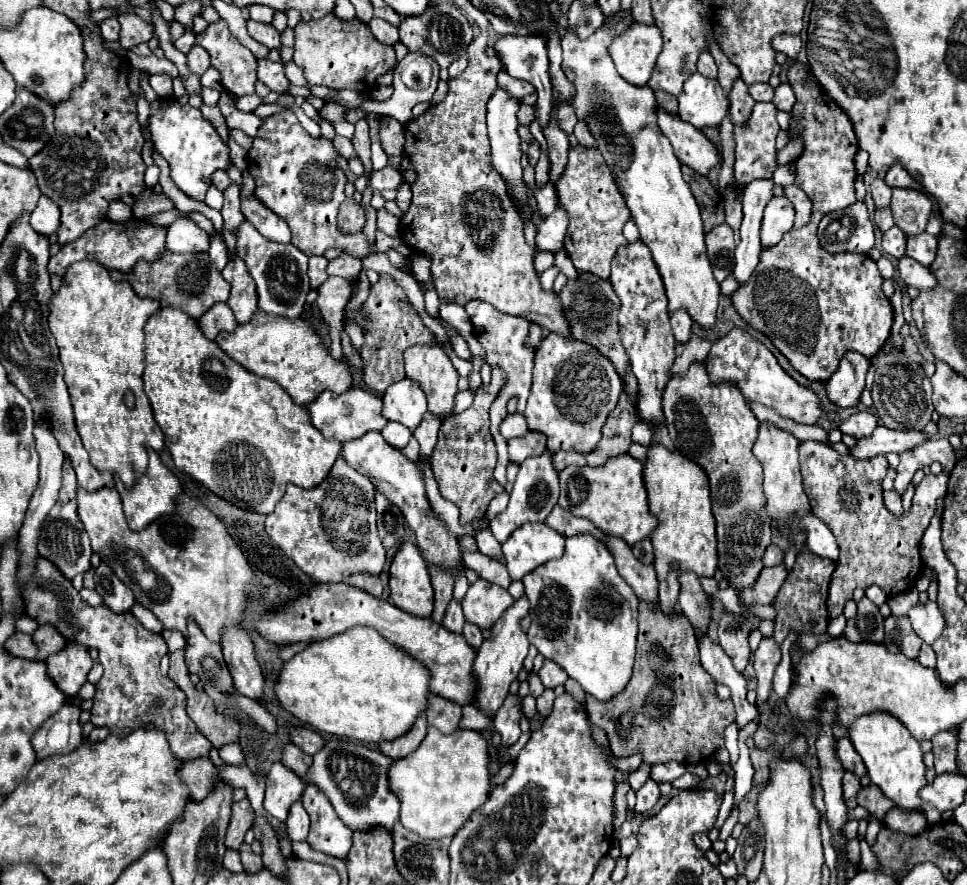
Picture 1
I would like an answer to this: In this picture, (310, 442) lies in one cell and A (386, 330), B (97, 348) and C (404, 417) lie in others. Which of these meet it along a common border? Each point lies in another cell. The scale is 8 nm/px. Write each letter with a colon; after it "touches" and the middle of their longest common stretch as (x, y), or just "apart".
A: apart
B: touches (142, 381)
C: apart

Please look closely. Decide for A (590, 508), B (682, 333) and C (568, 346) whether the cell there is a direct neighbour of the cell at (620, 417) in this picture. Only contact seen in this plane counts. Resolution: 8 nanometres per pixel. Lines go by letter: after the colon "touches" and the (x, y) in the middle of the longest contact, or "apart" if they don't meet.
A: touches (607, 460)
B: apart
C: touches (604, 423)

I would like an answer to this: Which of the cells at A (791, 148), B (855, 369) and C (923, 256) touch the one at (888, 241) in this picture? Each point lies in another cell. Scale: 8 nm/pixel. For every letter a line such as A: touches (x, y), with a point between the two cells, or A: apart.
A: apart
B: apart
C: touches (905, 245)

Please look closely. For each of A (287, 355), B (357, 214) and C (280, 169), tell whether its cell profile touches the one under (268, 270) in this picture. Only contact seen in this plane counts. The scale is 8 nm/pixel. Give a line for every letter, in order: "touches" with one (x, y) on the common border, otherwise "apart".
A: touches (279, 315)
B: apart
C: touches (299, 249)

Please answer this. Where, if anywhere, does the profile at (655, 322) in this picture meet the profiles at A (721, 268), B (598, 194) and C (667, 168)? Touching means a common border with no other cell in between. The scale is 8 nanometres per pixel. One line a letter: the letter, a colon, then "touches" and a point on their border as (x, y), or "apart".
A: apart
B: touches (613, 258)
C: touches (659, 274)

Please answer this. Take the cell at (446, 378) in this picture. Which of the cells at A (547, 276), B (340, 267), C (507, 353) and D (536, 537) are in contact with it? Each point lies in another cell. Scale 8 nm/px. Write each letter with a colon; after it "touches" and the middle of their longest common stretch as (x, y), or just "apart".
A: apart
B: apart
C: apart
D: apart

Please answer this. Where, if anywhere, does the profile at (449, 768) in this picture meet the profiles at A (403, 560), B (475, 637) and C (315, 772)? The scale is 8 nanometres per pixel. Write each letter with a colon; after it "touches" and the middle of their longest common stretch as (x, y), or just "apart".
A: apart
B: apart
C: touches (392, 791)

